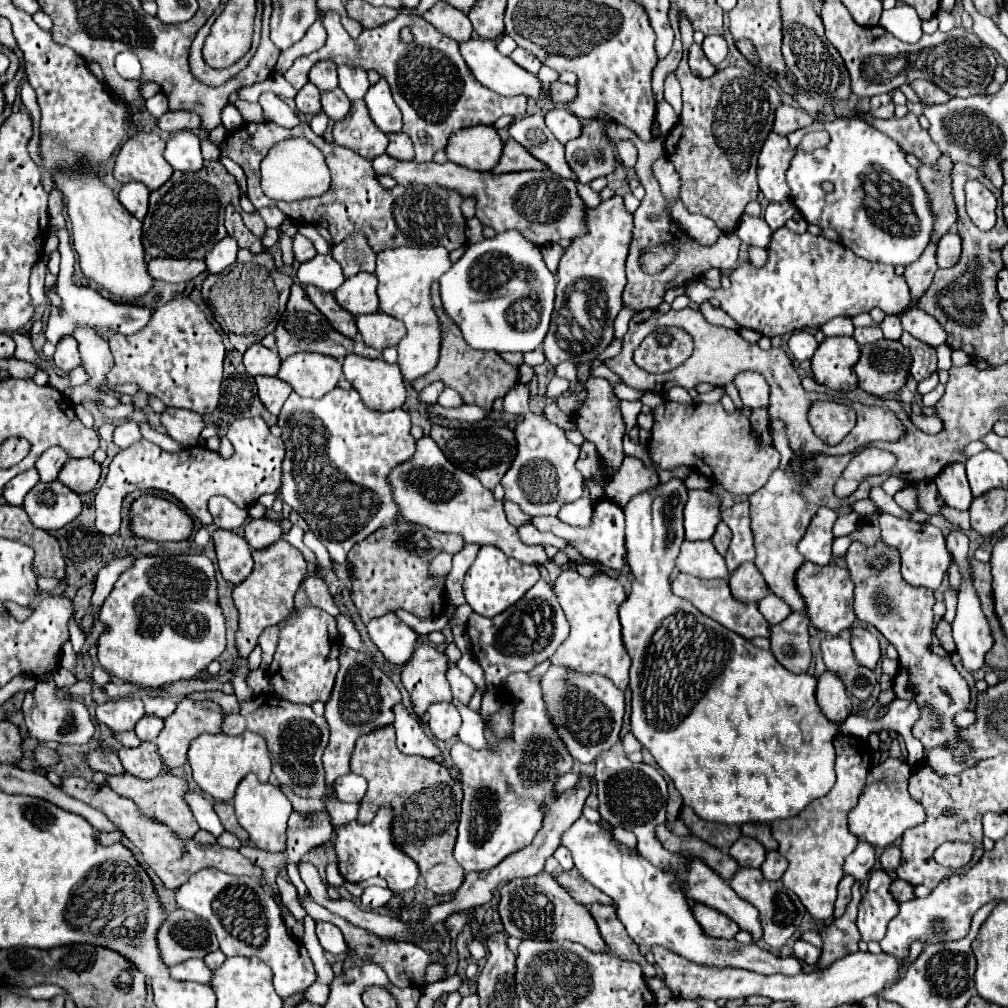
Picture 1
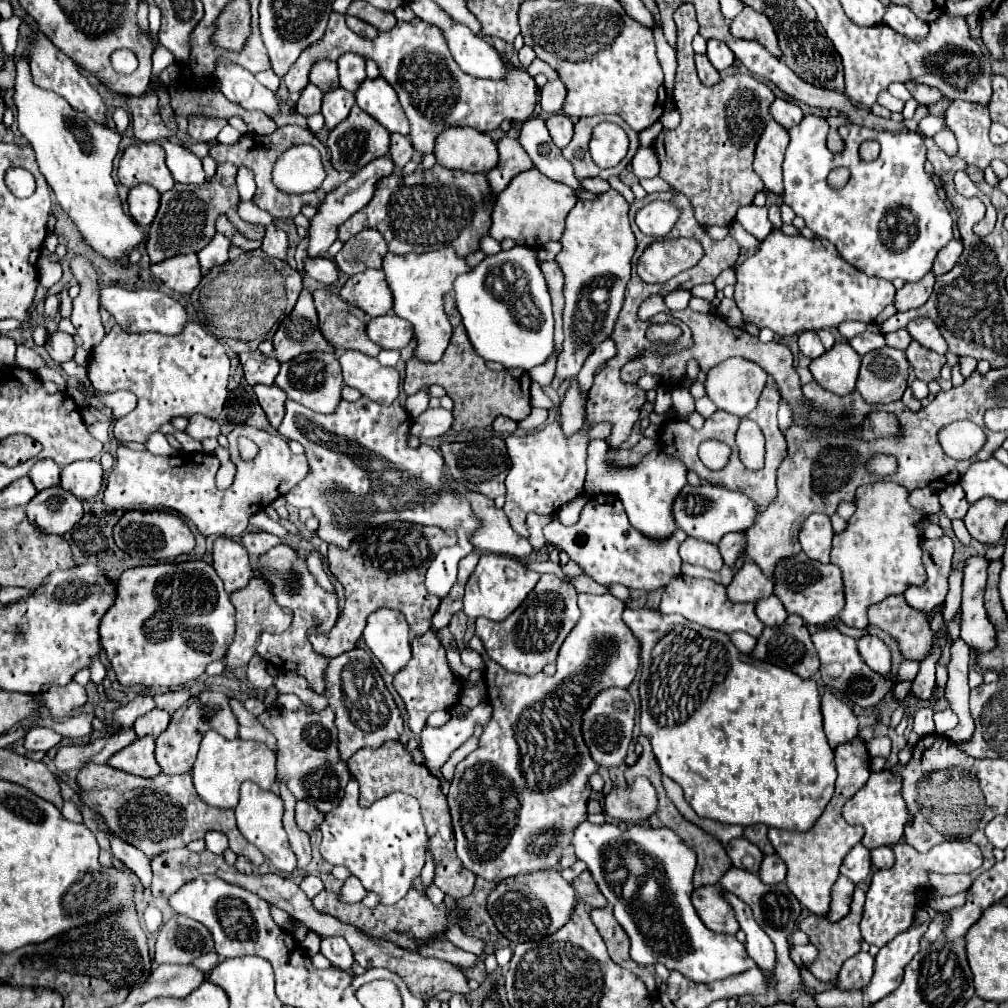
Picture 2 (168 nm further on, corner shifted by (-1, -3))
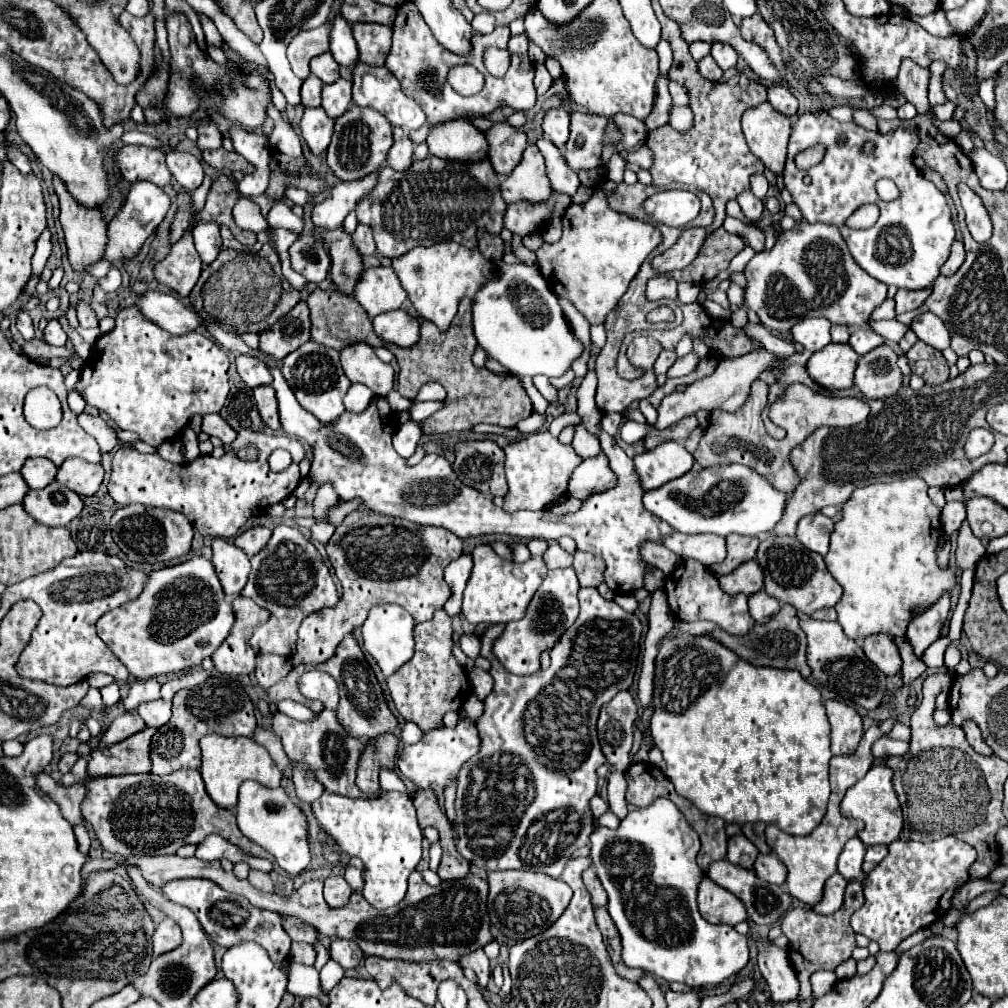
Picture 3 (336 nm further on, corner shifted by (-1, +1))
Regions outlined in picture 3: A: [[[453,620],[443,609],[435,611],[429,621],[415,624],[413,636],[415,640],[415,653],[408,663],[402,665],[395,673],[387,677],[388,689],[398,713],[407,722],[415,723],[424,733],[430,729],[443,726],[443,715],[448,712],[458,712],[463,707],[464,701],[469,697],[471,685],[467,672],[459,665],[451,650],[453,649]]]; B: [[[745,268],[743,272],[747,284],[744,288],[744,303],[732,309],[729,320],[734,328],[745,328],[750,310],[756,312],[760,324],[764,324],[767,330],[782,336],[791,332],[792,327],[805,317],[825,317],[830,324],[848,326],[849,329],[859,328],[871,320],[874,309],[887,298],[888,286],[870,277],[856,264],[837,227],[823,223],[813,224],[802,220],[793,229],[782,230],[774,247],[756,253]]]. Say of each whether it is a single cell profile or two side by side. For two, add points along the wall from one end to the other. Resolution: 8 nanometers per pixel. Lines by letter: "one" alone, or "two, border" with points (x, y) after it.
A: one
B: one

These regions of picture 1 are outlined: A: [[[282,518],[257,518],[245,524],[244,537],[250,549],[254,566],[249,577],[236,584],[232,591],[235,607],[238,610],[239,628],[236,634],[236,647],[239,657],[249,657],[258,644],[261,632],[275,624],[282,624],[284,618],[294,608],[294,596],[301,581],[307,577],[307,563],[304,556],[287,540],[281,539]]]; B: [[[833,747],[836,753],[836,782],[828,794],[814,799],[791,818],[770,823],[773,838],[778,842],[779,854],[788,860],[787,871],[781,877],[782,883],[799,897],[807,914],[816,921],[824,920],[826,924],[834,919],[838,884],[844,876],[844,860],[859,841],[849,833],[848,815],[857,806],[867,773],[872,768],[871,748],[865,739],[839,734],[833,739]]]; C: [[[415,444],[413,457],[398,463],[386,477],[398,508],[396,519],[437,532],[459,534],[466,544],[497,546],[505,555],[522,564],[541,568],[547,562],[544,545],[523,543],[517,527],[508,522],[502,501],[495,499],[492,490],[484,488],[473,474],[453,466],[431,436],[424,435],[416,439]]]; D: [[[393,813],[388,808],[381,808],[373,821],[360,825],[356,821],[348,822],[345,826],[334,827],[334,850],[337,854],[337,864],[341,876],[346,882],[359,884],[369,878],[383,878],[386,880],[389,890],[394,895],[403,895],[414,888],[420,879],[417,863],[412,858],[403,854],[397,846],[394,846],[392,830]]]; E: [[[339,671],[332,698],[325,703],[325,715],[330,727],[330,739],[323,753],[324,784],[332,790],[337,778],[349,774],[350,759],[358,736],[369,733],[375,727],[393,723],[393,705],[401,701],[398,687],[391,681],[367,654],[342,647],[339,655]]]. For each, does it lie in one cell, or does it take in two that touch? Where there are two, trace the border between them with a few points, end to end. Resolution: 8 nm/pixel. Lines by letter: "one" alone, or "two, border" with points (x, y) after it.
A: two, border (280, 539), (265, 547), (252, 549)
B: one
C: one
D: one
E: one

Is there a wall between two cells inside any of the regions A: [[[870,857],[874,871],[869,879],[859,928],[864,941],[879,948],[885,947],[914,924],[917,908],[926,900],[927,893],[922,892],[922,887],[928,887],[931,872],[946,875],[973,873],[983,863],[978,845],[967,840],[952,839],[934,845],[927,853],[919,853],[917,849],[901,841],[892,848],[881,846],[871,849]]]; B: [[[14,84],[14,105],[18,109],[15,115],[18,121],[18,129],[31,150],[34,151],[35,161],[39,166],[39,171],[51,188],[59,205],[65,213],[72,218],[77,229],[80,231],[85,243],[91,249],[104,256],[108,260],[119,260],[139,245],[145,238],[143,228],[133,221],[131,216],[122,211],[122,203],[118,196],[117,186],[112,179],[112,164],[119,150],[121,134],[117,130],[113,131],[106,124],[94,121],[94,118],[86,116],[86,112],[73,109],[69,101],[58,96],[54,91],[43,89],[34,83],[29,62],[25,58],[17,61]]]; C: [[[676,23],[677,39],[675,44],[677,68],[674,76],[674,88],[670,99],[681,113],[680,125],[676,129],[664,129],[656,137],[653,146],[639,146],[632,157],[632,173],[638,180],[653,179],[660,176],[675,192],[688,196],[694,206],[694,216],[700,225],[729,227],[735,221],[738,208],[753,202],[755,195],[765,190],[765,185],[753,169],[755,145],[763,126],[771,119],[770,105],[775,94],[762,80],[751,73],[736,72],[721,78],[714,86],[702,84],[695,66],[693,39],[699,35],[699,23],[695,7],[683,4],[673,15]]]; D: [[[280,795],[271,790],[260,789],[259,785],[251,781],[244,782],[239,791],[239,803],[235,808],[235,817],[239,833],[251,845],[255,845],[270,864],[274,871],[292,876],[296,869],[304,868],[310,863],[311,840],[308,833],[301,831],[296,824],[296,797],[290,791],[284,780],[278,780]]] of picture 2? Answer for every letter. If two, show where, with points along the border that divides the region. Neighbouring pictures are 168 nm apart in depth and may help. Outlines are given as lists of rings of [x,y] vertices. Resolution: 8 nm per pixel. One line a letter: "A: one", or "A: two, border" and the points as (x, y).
A: two, border (892, 848), (894, 855), (893, 863), (888, 868), (874, 870)
B: one
C: two, border (653, 146), (652, 148), (657, 156), (659, 165), (658, 175)
D: two, border (279, 795), (283, 804), (282, 826), (296, 857), (296, 866), (298, 868)

